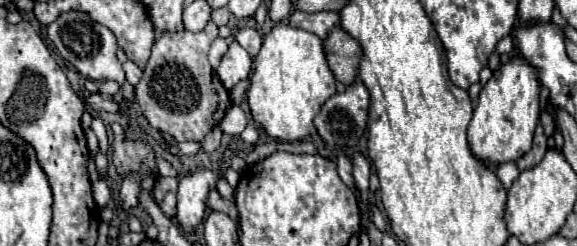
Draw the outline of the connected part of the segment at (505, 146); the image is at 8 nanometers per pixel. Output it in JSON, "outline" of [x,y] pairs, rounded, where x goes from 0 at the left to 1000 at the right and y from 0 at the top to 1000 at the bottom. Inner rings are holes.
{"outline":[[[887,232],[867,264],[849,329],[835,354],[828,427],[811,508],[815,606],[825,638],[842,654],[853,687],[867,663],[894,654],[905,622],[919,614],[925,524],[936,492],[936,329],[932,280],[908,232]]]}

